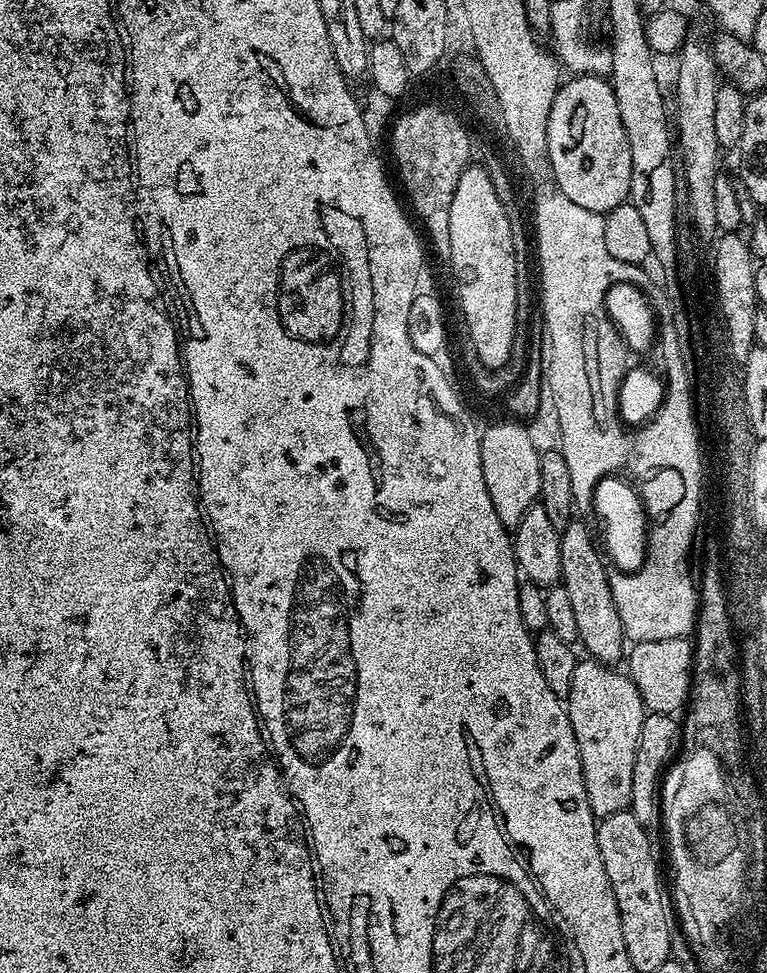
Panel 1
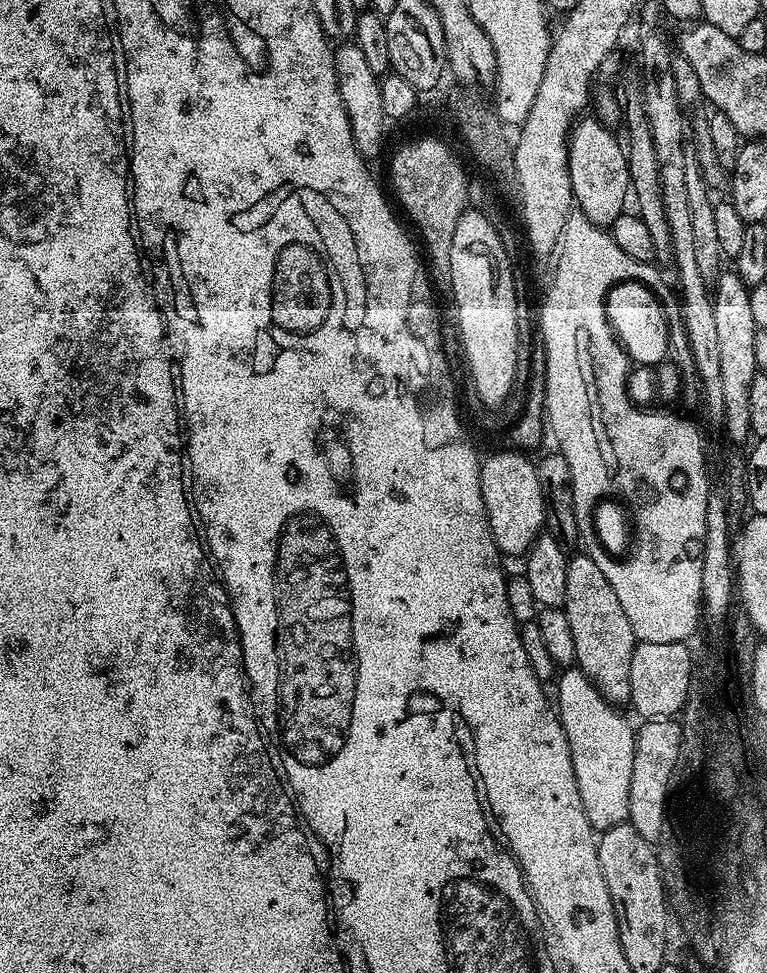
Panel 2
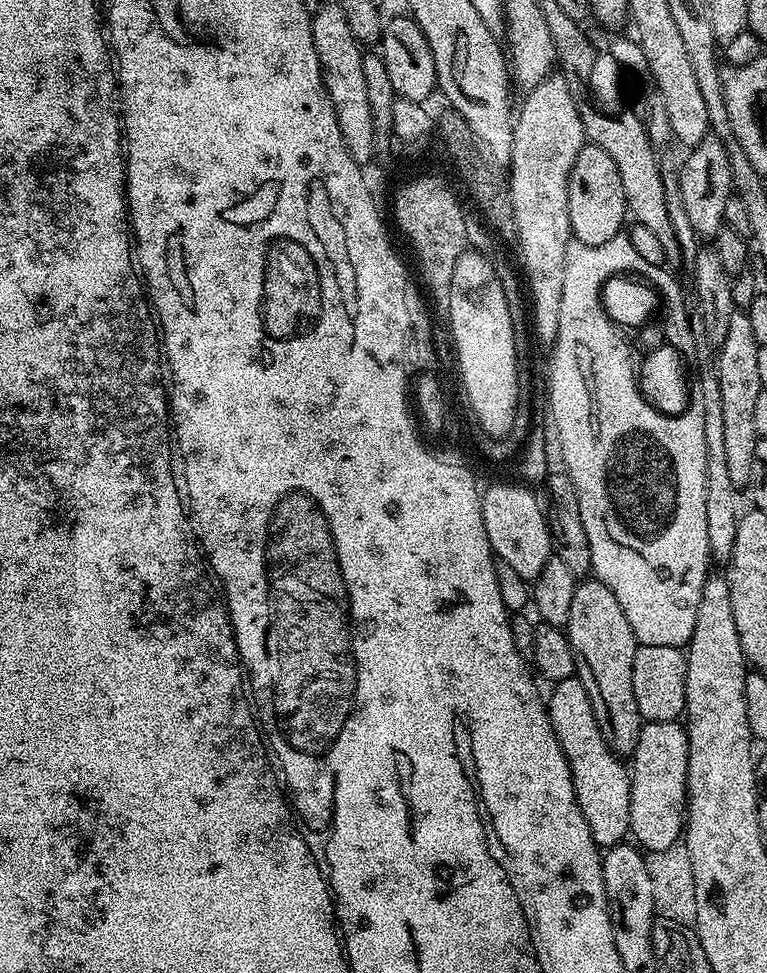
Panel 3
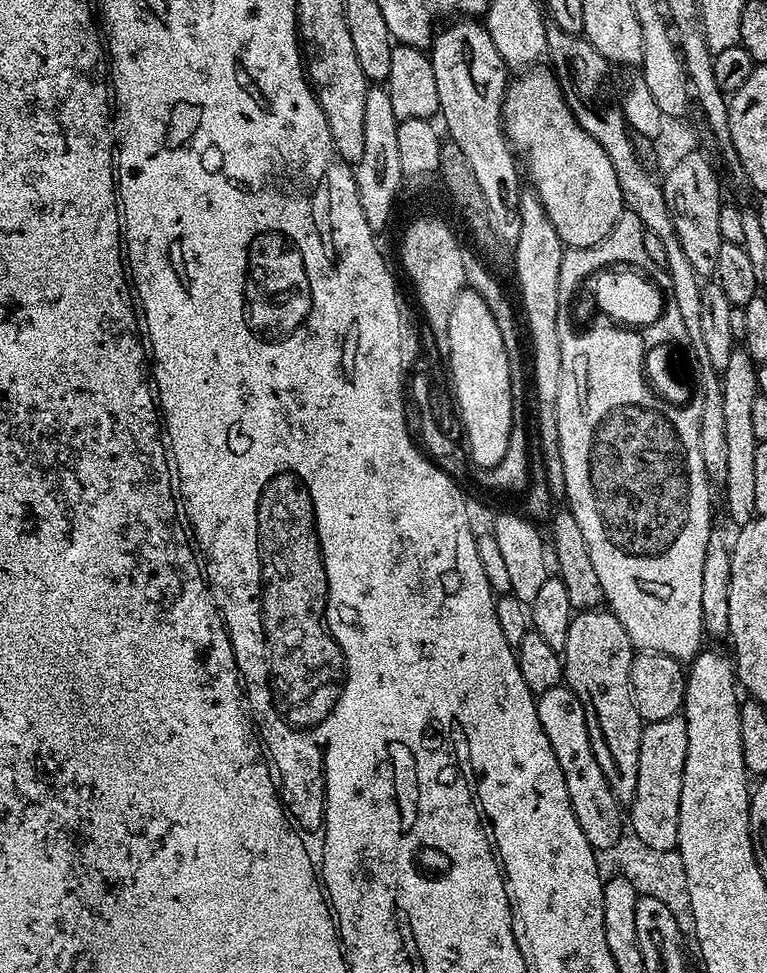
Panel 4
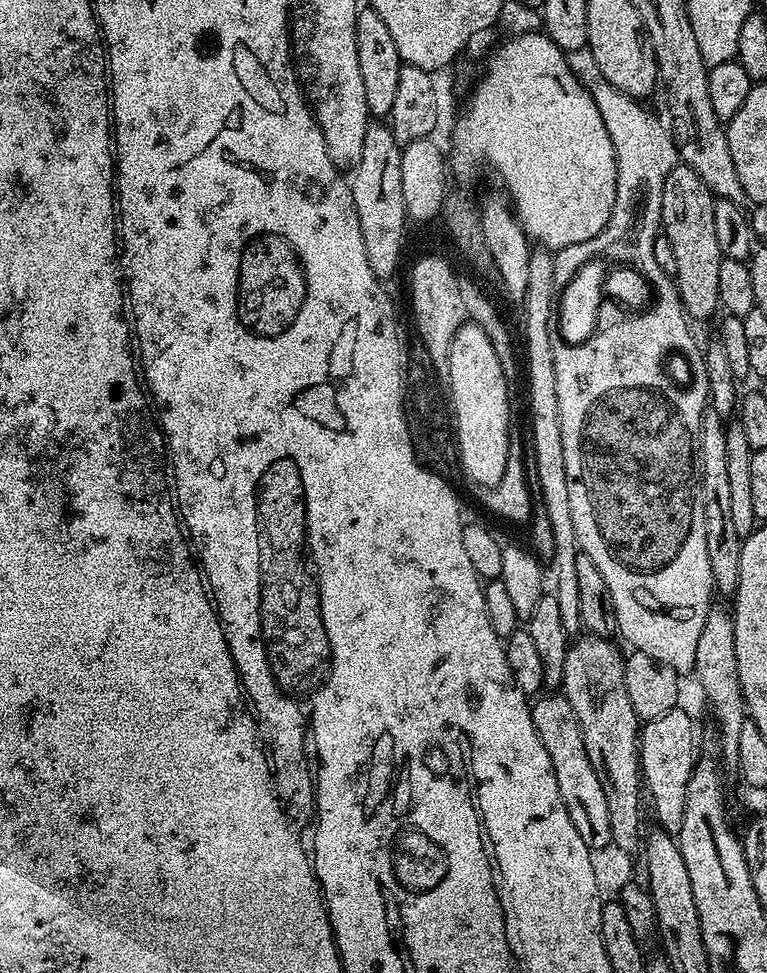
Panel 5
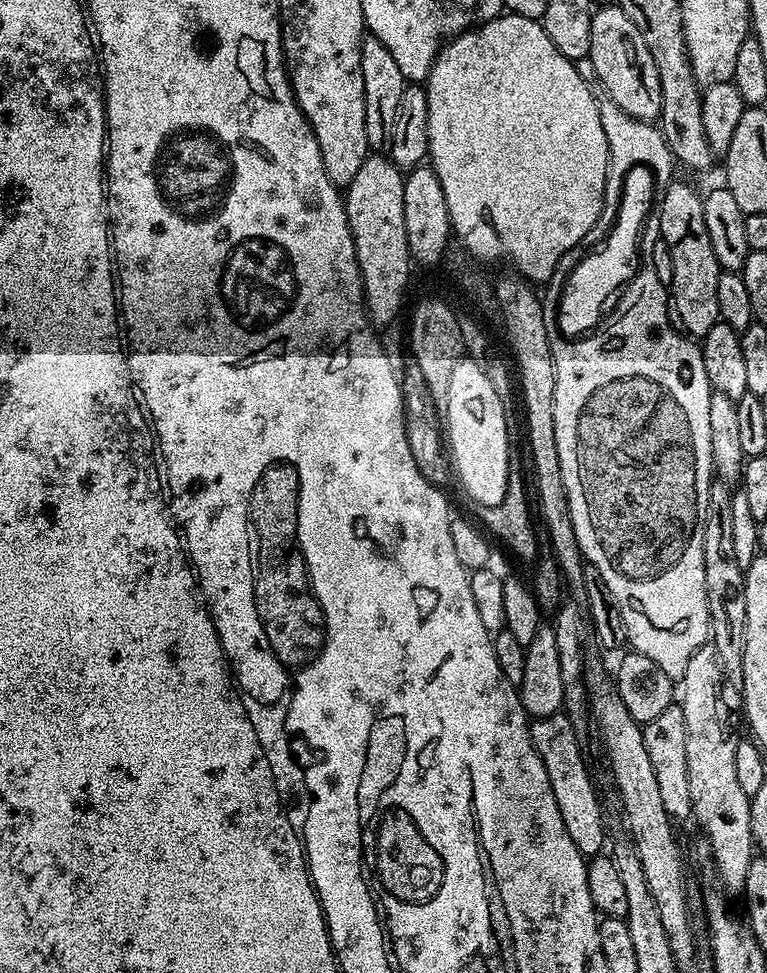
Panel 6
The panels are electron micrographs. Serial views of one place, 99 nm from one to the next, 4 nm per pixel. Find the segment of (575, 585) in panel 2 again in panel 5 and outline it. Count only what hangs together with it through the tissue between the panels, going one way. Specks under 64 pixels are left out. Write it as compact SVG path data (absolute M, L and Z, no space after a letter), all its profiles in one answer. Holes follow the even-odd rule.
M591 634L581 635L568 645L568 653L564 659L564 682L562 694L574 706L574 714L578 718L578 726L582 730L582 742L586 742L586 758L590 758L590 766L594 766L594 774L598 774L598 782L602 782L602 791L606 794L606 807L610 814L610 834L612 843L622 850L636 854L642 848L642 831L640 832L640 800L642 804L642 777L640 775L640 730L634 706L630 706L630 694L626 694L624 681L625 657L620 656L618 649L612 645L611 639Z

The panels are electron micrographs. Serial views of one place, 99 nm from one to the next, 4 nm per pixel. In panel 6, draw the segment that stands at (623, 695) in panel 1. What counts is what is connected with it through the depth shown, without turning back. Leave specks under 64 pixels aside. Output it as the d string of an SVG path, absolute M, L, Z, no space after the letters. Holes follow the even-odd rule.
M561 710L555 712L554 714L550 714L549 716L541 716L533 719L530 724L530 738L532 739L534 750L538 750L538 758L542 758L542 766L546 766L546 775L550 777L550 786L554 790L555 800L558 801L558 811L562 814L562 822L566 822L566 834L570 834L570 839L574 841L574 846L578 846L578 850L584 855L585 858L601 855L606 848L606 840L604 844L604 812L600 809L600 796L596 793L596 784L592 781L591 774L588 773L588 764L584 761L584 752L580 749L581 737L574 730L574 726L570 722L570 718Z

